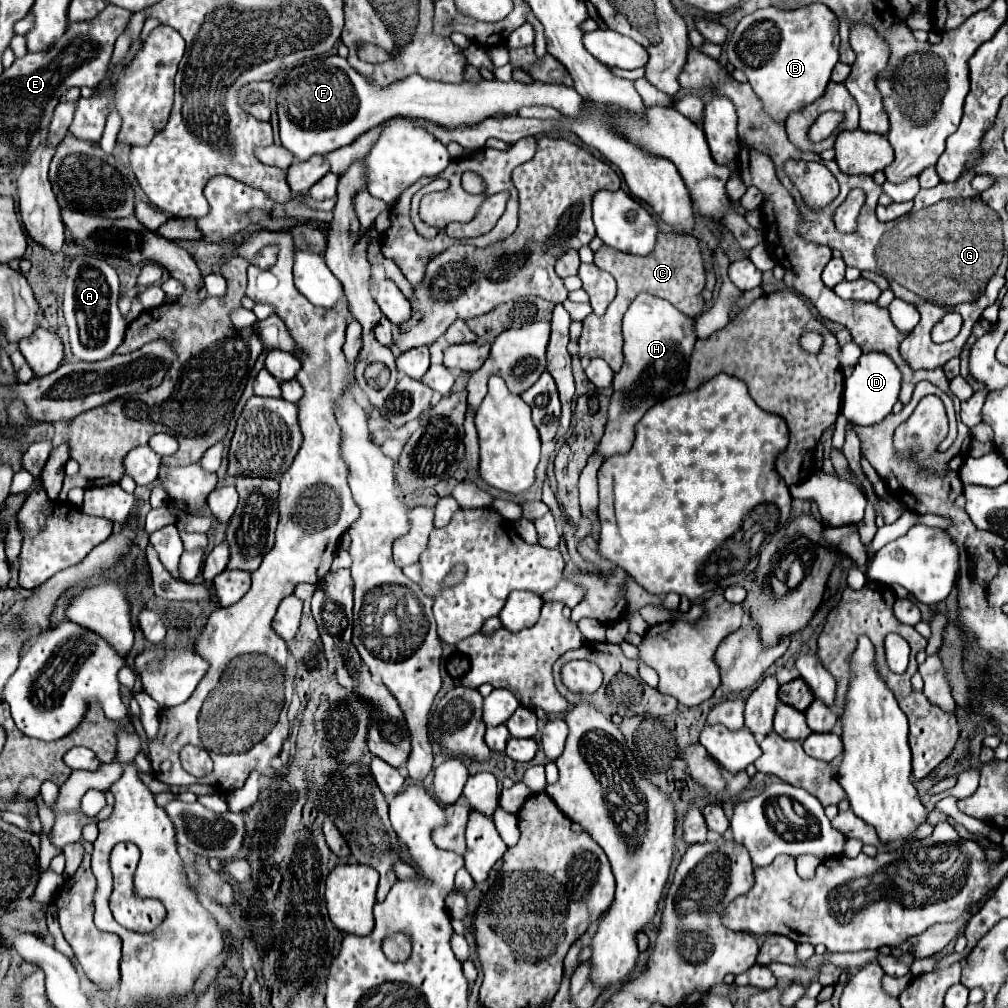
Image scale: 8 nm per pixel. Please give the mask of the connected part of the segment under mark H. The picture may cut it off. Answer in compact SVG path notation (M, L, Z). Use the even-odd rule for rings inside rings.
M640 293L628 307L622 323L624 333L624 363L612 381L612 397L608 407L608 423L596 453L604 459L620 453L628 453L634 437L634 425L656 403L680 395L688 375L690 355L696 343L694 331L696 319L686 317L674 305L658 299L650 293Z

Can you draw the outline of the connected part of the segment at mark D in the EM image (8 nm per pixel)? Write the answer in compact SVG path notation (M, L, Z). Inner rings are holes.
M866 353L856 363L852 375L844 381L842 393L842 415L854 425L874 425L880 423L898 401L900 393L900 371L892 363L892 359L884 357L884 353Z

